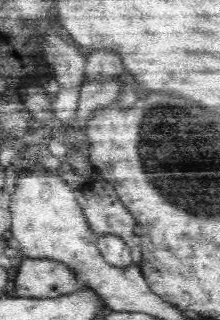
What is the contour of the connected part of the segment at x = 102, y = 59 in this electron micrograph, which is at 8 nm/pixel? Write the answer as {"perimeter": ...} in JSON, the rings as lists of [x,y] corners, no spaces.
{"perimeter":[[[93,50],[85,58],[85,83],[107,82],[121,76],[123,64],[113,52]]]}

